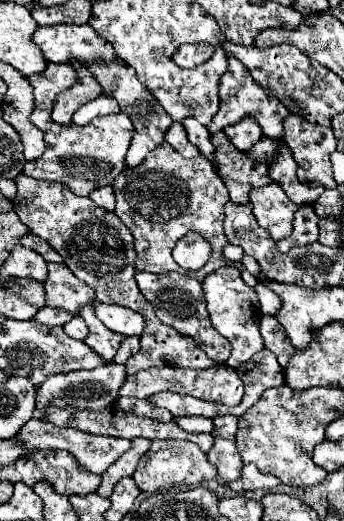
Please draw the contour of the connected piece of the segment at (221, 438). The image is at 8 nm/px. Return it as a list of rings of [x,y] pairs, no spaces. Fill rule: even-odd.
[[[223,415],[213,419],[213,447],[207,453],[207,459],[217,467],[219,479],[229,483],[235,481],[241,473],[243,461],[235,449],[235,433],[237,433],[237,417],[235,415]]]

